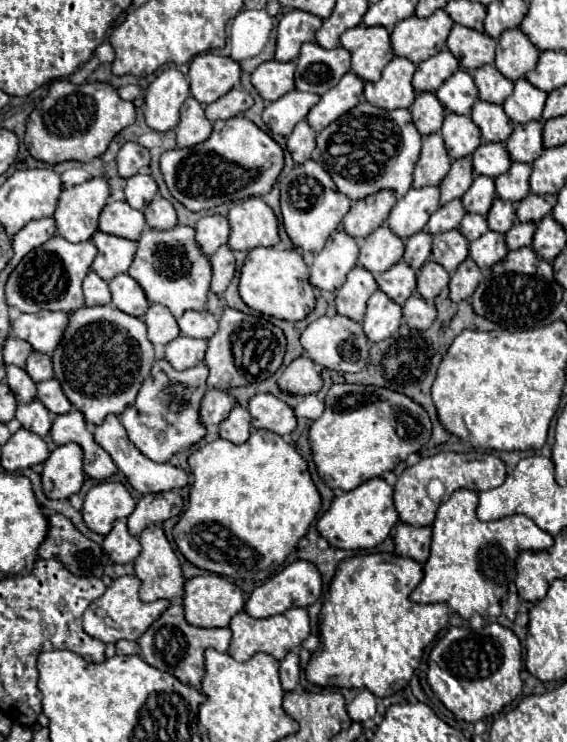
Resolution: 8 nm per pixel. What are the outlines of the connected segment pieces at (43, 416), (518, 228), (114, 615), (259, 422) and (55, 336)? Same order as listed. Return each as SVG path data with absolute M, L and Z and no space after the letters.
M40 399L18 405L16 419L22 423L24 429L34 431L34 433L38 433L42 437L46 437L50 433L50 427L52 427L52 415L50 415L50 411L44 407L44 403Z
M516 221L516 225L512 225L512 229L506 233L508 249L528 247L532 243L534 231L536 231L536 223L534 221Z
M134 575L118 577L106 589L106 593L102 597L94 599L92 605L84 611L84 631L90 637L100 639L104 643L116 643L120 639L138 639L152 625L152 621L156 621L160 617L160 613L170 605L170 601L166 601L166 599L144 603L138 597L138 589L140 589L138 577L134 577Z
M270 393L254 395L248 403L248 411L252 415L252 427L256 429L270 429L278 435L290 435L296 429L292 407Z
M40 311L32 315L20 315L12 321L12 335L28 341L34 351L52 353L60 345L64 325L68 325L68 313Z

